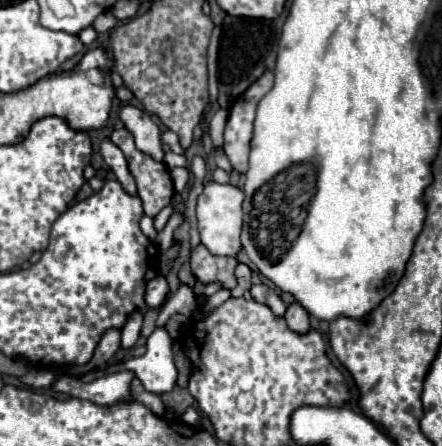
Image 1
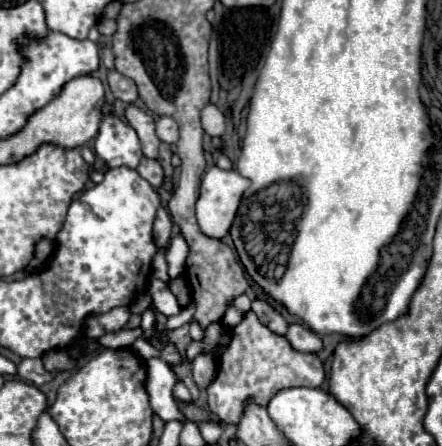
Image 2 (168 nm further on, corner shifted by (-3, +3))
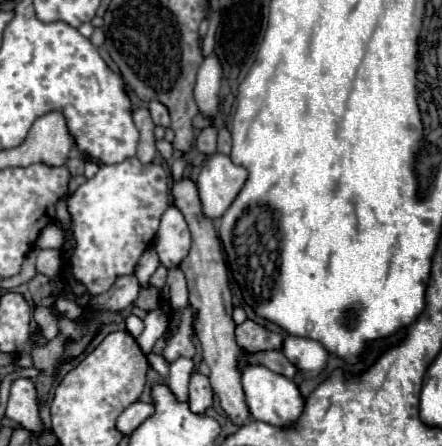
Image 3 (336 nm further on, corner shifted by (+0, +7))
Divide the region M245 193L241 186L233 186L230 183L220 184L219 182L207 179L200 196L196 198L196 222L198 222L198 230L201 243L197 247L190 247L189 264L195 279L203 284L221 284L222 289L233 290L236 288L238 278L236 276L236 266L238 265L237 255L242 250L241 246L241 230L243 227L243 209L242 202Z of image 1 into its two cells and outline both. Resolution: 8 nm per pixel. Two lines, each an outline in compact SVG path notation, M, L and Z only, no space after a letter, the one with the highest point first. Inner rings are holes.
M206 180L203 191L196 198L196 222L198 222L201 243L211 254L236 257L242 250L240 235L243 227L244 198L245 193L241 186Z
M203 243L197 247L190 247L189 264L195 279L203 284L221 284L222 289L233 290L236 288L238 278L236 276L237 257L215 256L211 254Z

